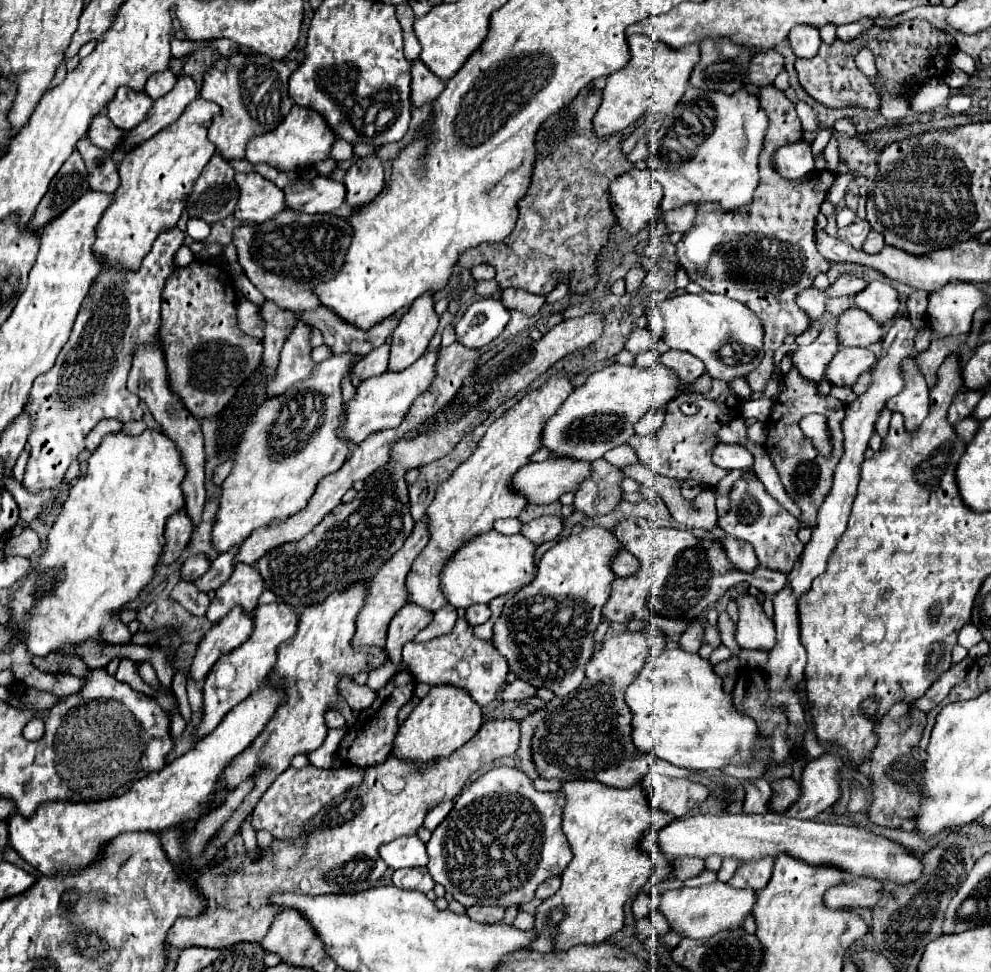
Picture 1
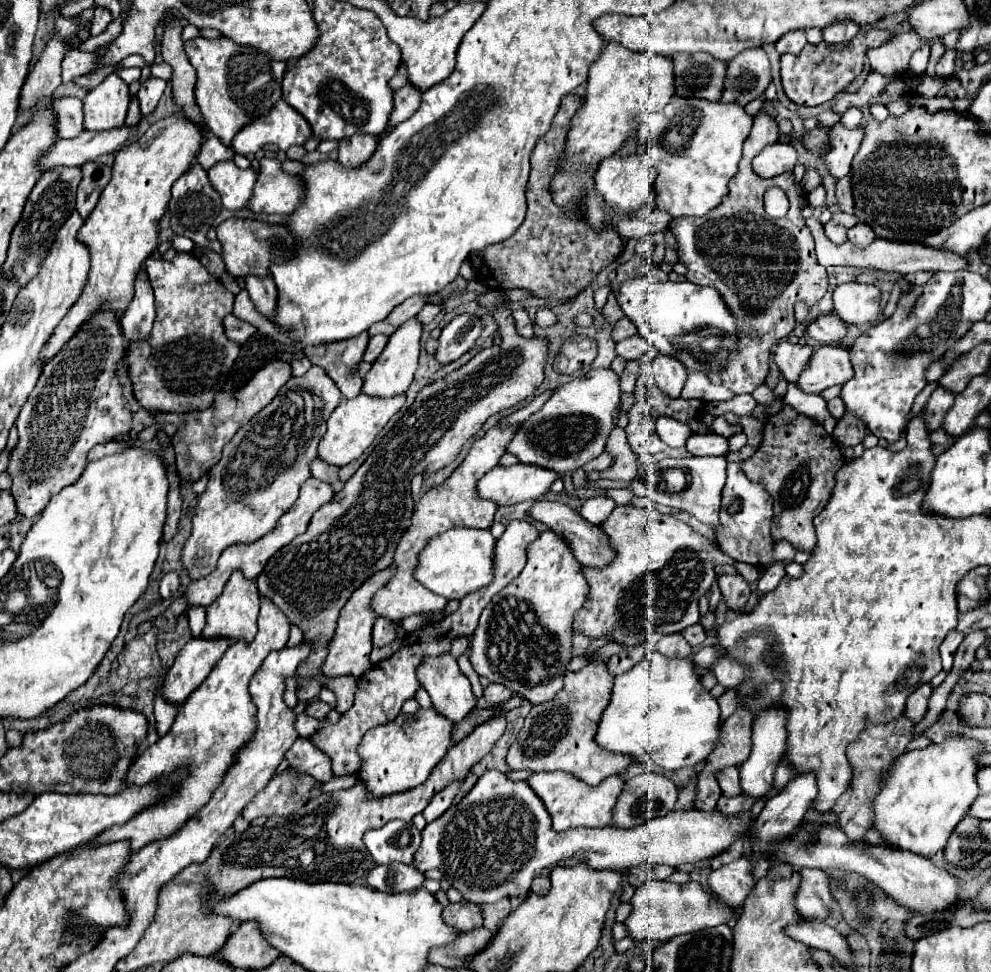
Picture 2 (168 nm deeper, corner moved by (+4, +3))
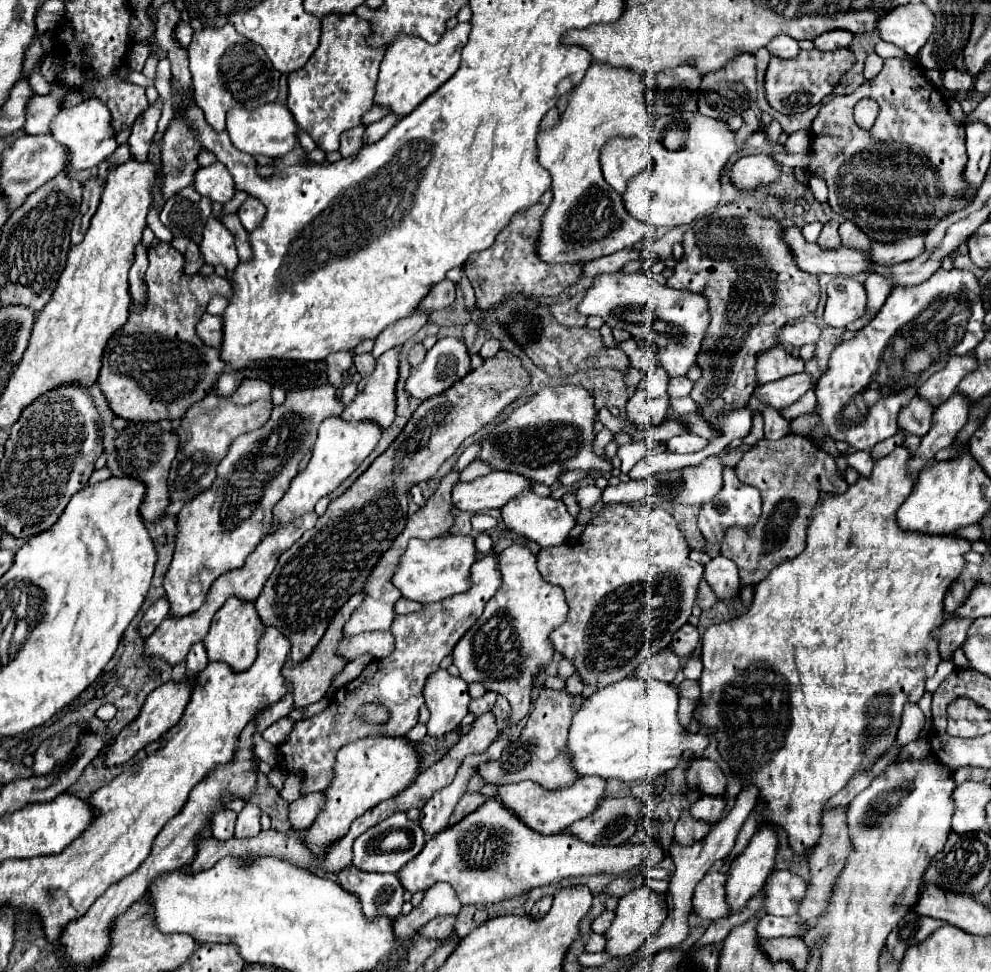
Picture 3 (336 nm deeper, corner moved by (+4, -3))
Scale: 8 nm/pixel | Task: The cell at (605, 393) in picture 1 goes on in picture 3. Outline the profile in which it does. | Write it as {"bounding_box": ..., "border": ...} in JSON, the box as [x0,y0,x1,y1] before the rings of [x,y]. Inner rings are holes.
{"bounding_box":[481,385,609,485],"border":[[[577,385],[545,387],[481,439],[481,461],[491,463],[495,469],[513,471],[545,485],[553,485],[563,471],[571,469],[609,471],[609,463],[593,453],[595,417],[595,397],[587,389]]]}

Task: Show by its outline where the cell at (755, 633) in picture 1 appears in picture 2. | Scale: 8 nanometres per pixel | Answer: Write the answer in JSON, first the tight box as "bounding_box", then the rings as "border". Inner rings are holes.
{"bounding_box":[717,573,751,605],"border":[[[739,573],[737,575],[717,575],[717,581],[719,581],[719,589],[727,605],[747,605],[751,589],[749,589],[749,583]]]}

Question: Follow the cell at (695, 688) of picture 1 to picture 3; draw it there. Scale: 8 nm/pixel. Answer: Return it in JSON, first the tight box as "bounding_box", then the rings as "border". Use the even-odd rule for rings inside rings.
{"bounding_box":[567,677,709,781],"border":[[[625,677],[619,683],[599,689],[593,693],[585,705],[575,713],[567,747],[573,757],[573,767],[579,775],[597,775],[603,779],[621,779],[621,781],[637,781],[647,777],[659,777],[669,773],[679,765],[679,757],[685,751],[703,753],[709,745],[707,735],[689,733],[677,715],[679,705],[679,687],[665,681],[643,681],[639,677]]]}

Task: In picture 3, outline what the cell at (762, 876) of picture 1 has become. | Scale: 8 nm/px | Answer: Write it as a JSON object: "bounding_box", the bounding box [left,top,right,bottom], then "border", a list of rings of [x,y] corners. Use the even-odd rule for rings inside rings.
{"bounding_box":[693,871,729,921],"border":[[[711,871],[697,883],[693,895],[693,907],[699,917],[709,921],[729,917],[725,883],[727,883],[727,875],[723,871]]]}

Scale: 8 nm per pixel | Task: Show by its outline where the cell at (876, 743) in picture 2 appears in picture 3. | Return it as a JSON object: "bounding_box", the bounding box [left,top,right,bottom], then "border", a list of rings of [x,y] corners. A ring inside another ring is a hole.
{"bounding_box":[799,809,853,921],"border":[[[829,809],[829,811],[825,811],[823,819],[821,819],[821,831],[823,831],[821,839],[819,839],[819,843],[813,847],[813,851],[809,855],[811,881],[809,881],[807,897],[803,899],[803,903],[799,907],[799,919],[801,921],[813,921],[821,913],[827,911],[829,899],[833,895],[833,885],[835,885],[841,869],[845,867],[845,861],[847,861],[849,853],[853,853],[853,843],[851,843],[849,827],[847,827],[847,809]]]}

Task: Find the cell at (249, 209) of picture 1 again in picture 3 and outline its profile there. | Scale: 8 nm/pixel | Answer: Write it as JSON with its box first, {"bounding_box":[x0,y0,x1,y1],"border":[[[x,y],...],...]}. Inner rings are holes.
{"bounding_box":[193,161,235,205],"border":[[[219,161],[213,163],[213,165],[209,165],[209,167],[201,167],[195,173],[193,185],[195,185],[195,189],[203,197],[209,197],[211,201],[217,201],[221,205],[225,205],[227,201],[231,201],[233,195],[235,195],[233,177],[225,169],[225,165],[221,165]]]}

